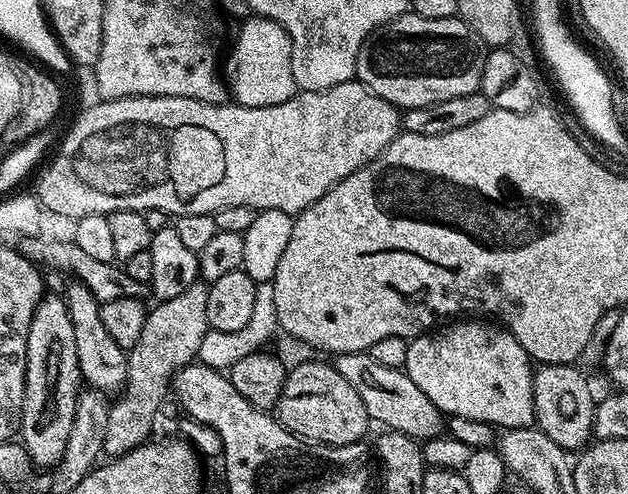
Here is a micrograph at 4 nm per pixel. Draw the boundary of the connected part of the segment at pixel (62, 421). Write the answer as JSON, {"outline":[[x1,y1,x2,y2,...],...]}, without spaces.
{"outline":[[45,294,33,313,25,345,25,391,19,423,20,442,35,468,54,468,64,456,68,433,75,420,76,401,82,390,82,374,76,358,75,326,65,300]]}

